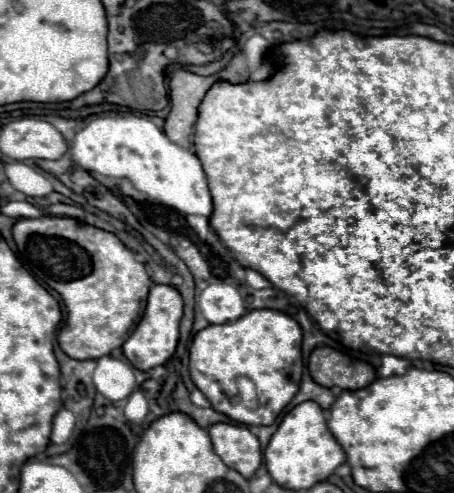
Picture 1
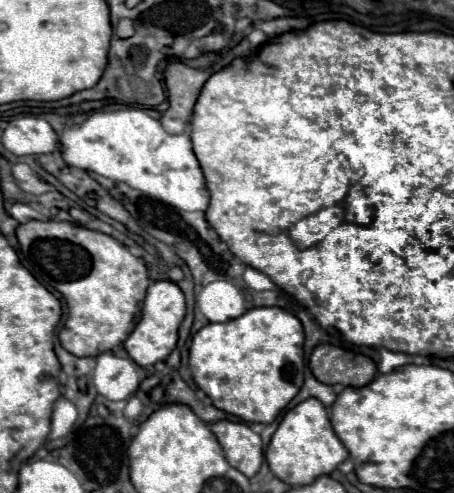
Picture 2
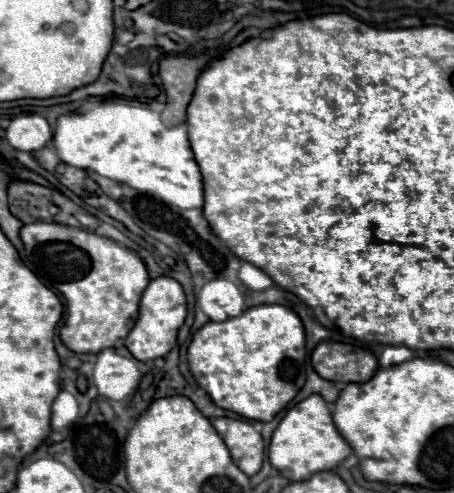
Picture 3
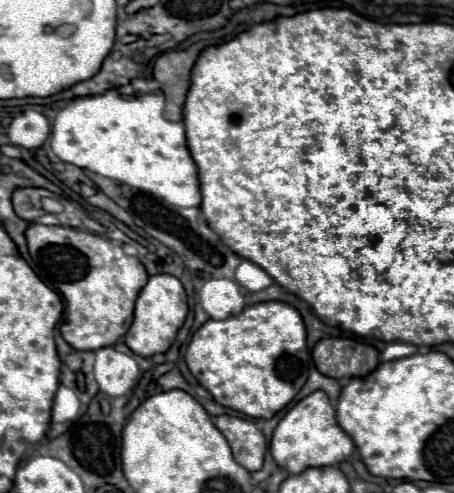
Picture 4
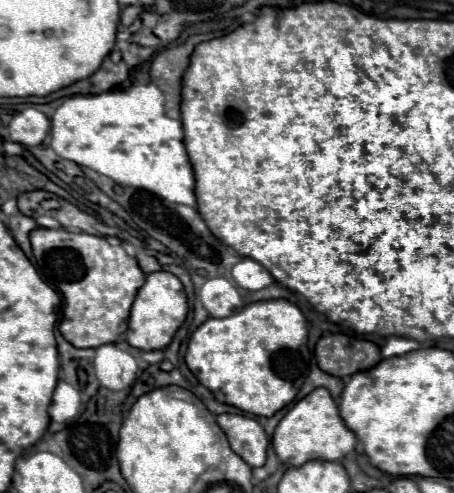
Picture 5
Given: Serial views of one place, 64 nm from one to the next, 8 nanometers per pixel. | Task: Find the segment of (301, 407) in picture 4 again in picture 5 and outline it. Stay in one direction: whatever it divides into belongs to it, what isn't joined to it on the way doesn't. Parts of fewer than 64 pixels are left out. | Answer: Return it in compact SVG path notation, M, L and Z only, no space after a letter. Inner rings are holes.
M316 388L300 402L296 402L288 414L280 420L272 436L274 450L278 458L288 466L300 466L308 460L342 460L356 446L354 432L340 418L338 406L326 388Z

